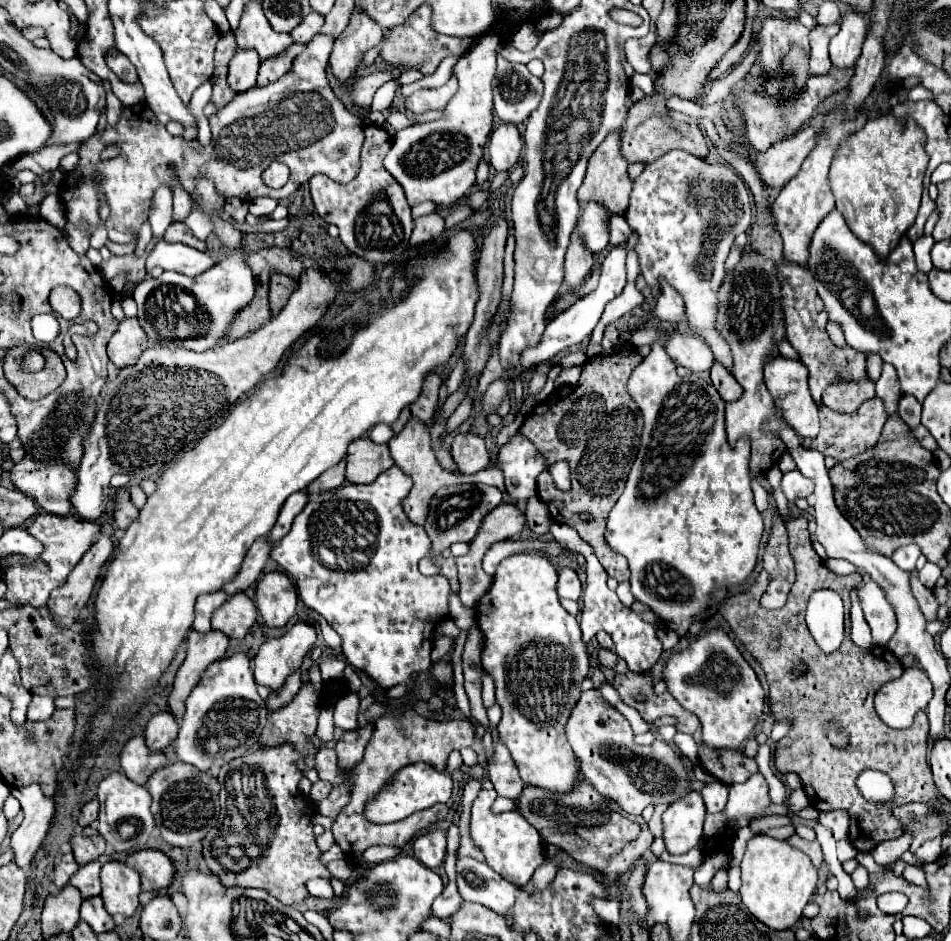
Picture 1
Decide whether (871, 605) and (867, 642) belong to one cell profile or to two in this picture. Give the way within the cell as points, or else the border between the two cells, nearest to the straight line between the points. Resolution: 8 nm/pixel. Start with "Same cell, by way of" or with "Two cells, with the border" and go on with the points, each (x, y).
Two cells, with the border (858, 587), (858, 596), (864, 620), (868, 623), (872, 636), (878, 646)

